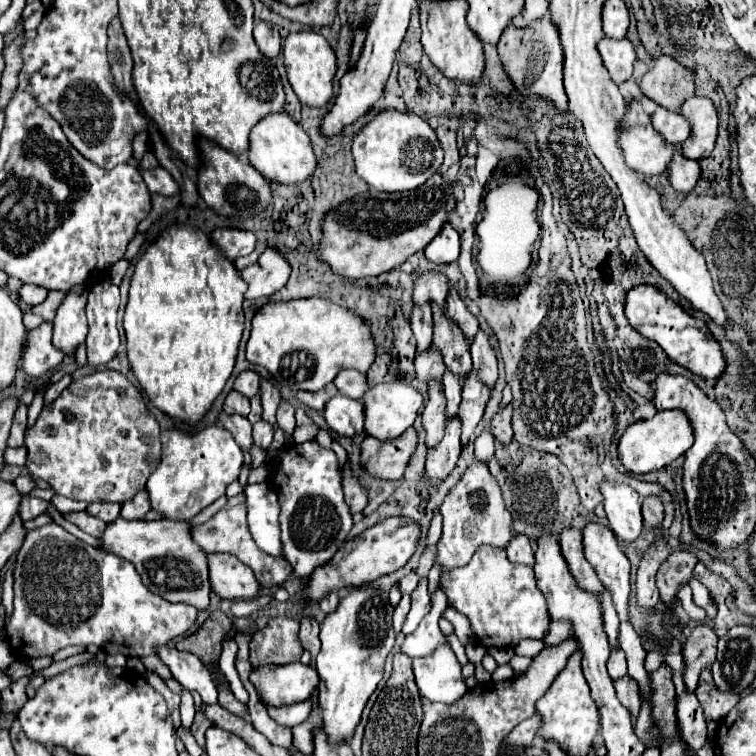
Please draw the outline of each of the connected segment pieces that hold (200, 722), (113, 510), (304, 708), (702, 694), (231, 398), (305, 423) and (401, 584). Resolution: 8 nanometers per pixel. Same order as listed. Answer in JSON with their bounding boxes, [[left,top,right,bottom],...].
[[190,709,210,747],[86,503,120,523],[268,701,312,727],[694,669,738,723],[224,391,250,415],[294,409,318,443],[398,571,418,595]]

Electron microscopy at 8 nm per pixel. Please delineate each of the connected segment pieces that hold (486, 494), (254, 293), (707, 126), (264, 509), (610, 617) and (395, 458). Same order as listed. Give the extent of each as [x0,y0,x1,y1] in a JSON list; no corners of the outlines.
[[434,461,514,573],[242,247,292,299],[680,97,718,159],[244,483,282,555],[604,591,618,645],[360,427,416,481]]

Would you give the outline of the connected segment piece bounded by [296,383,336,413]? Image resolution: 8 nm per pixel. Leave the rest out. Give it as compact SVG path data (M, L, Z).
M330 383L330 385L326 385L324 389L320 389L318 393L308 393L308 391L298 391L296 393L296 399L302 403L302 405L306 405L308 409L314 409L314 411L322 411L324 409L324 405L326 405L326 401L330 399L330 397L334 397L336 395L336 387L334 387L334 383Z

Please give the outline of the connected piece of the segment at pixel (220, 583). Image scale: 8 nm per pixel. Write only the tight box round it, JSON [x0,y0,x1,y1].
[210,555,260,599]

